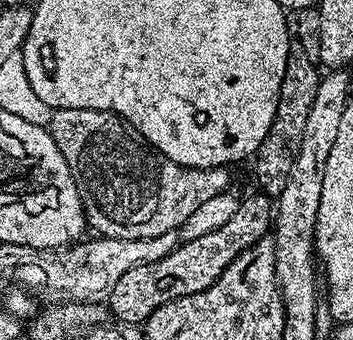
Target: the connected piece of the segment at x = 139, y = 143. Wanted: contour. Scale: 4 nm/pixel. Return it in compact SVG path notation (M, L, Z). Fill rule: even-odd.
M57 109L53 112L52 121L46 126L52 134L58 151L62 151L62 159L72 172L74 183L78 187L78 195L82 199L84 219L93 234L118 239L150 239L158 235L176 233L180 226L206 203L206 199L214 199L229 188L232 177L227 168L191 169L185 165L166 159L155 149L140 132L123 117L105 109Z

